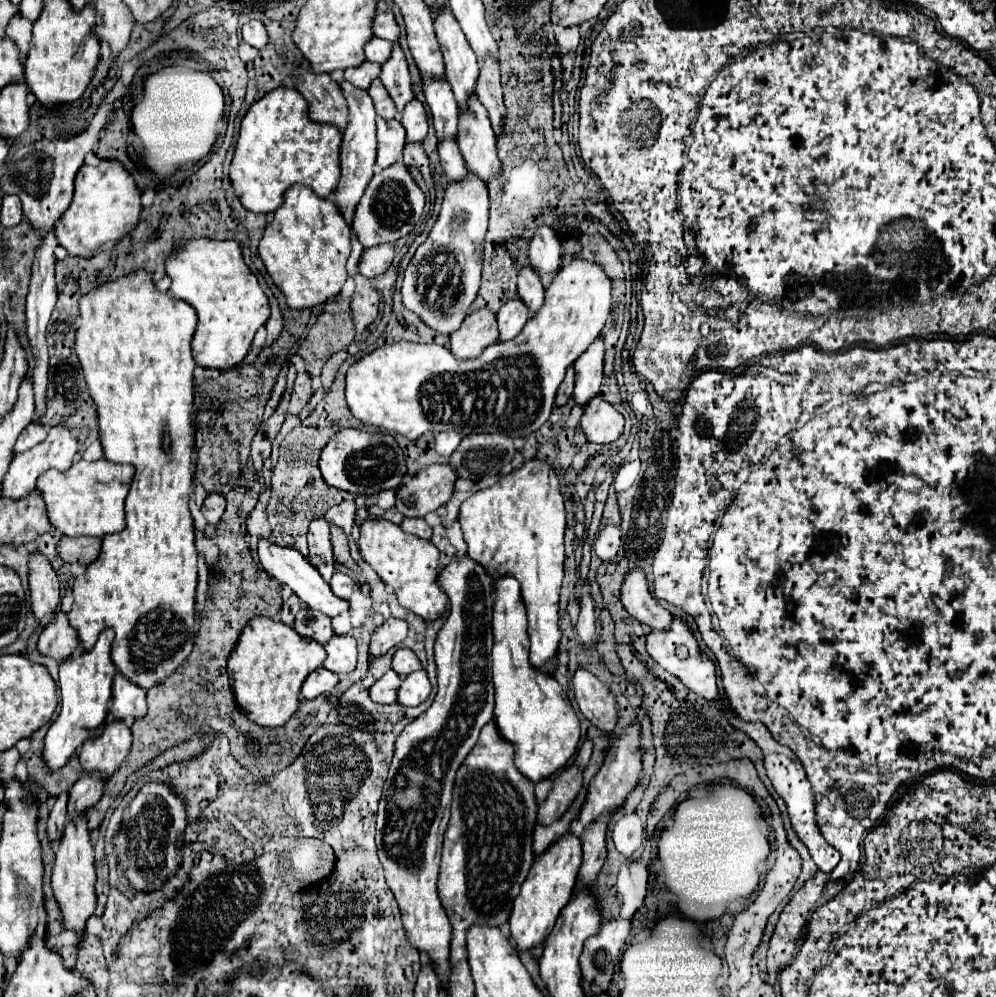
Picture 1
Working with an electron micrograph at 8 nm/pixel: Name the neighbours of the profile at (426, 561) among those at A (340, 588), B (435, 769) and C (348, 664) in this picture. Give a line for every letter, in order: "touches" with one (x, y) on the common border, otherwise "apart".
A: apart
B: touches (441, 588)
C: apart

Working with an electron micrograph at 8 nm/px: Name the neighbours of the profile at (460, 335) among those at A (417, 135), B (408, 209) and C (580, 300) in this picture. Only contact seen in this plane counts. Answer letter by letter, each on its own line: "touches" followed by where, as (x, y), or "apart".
A: apart
B: apart
C: touches (469, 359)

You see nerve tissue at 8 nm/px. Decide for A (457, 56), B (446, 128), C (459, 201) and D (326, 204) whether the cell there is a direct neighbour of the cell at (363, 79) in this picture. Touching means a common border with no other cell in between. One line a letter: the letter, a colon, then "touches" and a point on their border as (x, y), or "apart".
A: apart
B: apart
C: apart
D: apart

